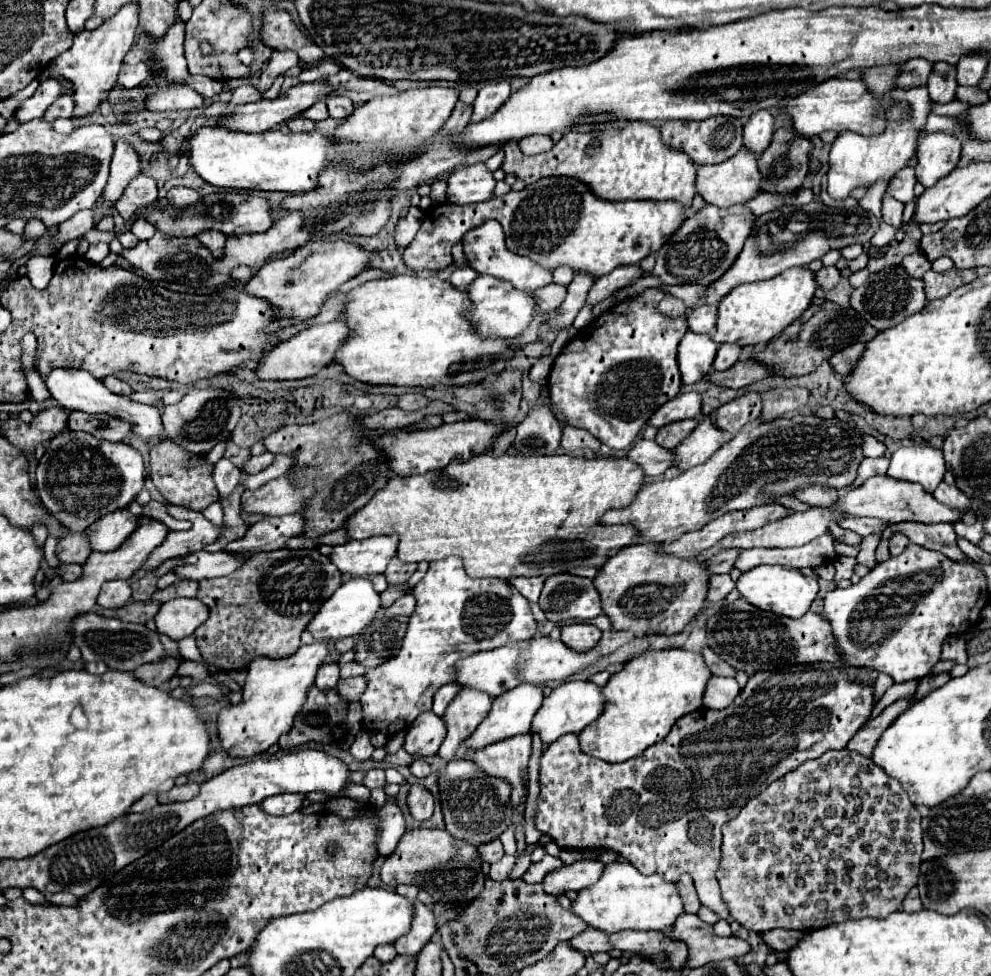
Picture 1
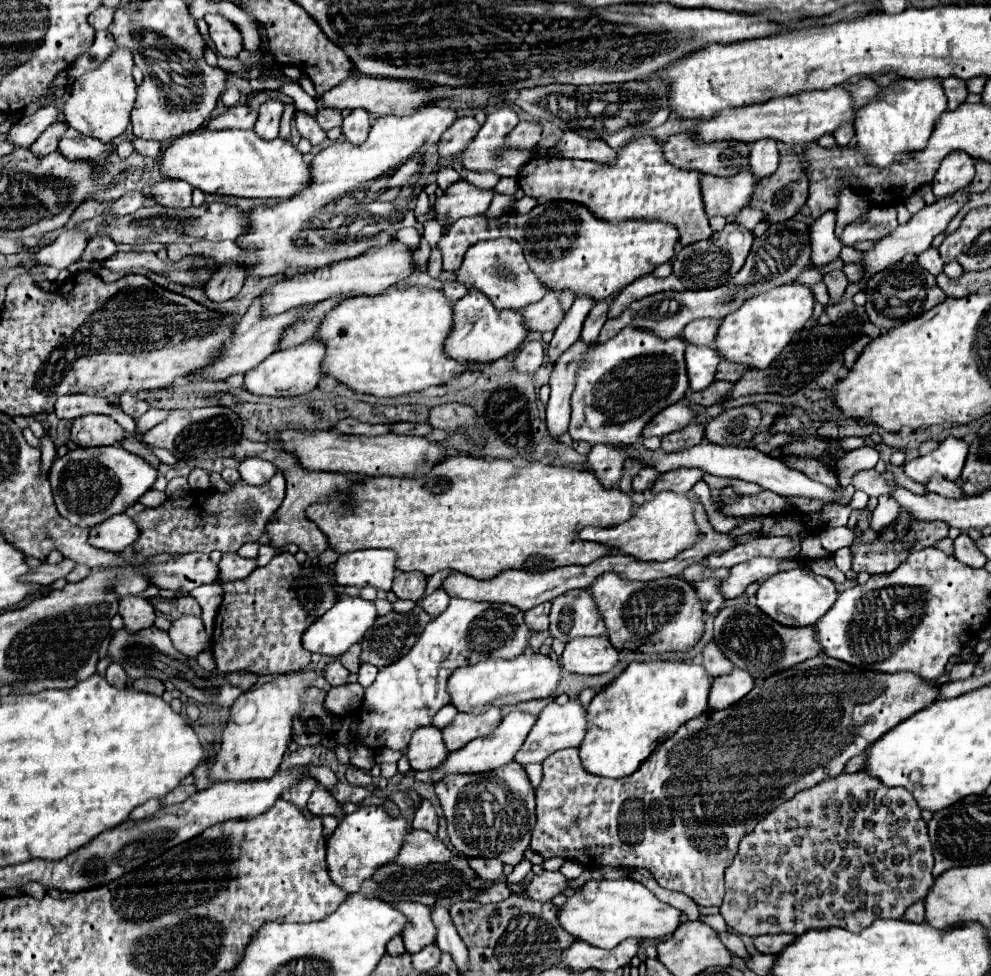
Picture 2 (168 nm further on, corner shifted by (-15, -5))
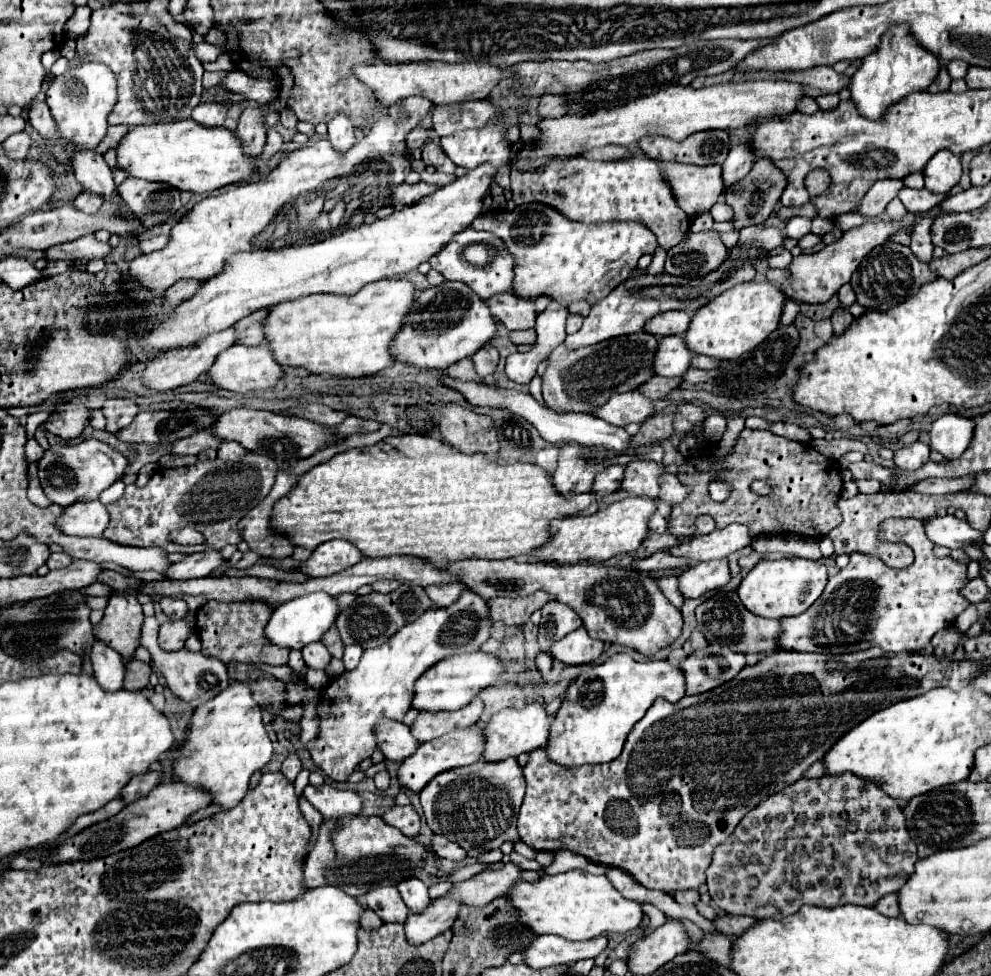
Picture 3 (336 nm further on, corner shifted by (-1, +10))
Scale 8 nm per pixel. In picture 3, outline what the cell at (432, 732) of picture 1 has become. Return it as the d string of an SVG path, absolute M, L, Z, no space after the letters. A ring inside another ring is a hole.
M382 721L382 725L378 725L376 745L382 749L386 759L402 763L418 749L420 743L414 739L412 729L402 721Z

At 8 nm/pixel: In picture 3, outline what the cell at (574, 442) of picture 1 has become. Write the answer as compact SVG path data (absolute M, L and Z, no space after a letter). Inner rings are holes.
M562 445L558 455L558 467L554 471L554 485L560 493L584 493L594 485L599 463L582 457L580 445Z

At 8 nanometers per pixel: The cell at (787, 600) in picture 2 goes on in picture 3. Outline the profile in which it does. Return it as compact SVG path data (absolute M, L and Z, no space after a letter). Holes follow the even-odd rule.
M774 559L774 561L760 561L748 575L742 579L738 587L740 601L750 609L754 615L760 617L792 617L806 611L824 591L826 587L826 567L820 561L810 559Z

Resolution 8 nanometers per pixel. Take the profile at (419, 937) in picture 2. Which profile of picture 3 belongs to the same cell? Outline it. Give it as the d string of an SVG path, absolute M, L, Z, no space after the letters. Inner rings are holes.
M396 887L372 889L370 893L366 893L366 905L374 913L378 913L384 923L406 923L410 913Z

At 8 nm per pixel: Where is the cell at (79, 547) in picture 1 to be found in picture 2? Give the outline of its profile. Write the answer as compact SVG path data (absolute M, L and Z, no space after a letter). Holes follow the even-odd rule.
M64 560L60 564L48 564L48 562L42 562L38 568L30 570L28 576L22 576L20 580L26 580L26 584L38 584L38 586L50 586L54 580L58 578L66 578L68 572L72 572L76 564L72 560Z

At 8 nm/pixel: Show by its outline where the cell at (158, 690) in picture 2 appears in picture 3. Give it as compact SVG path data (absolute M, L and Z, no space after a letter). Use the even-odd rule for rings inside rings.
M128 661L126 663L126 675L124 675L124 689L130 691L140 691L148 685L150 679L150 665L142 663L142 661Z

